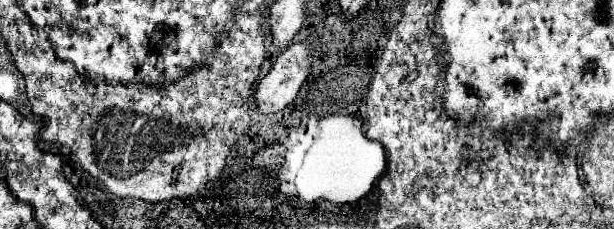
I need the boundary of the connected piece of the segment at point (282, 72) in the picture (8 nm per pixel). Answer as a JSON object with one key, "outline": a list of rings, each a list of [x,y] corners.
{"outline":[[[291,43],[275,61],[275,65],[271,67],[271,71],[259,81],[257,89],[255,89],[255,103],[257,109],[261,113],[277,113],[281,109],[285,109],[299,93],[301,83],[307,79],[309,75],[309,45],[305,43]]]}

